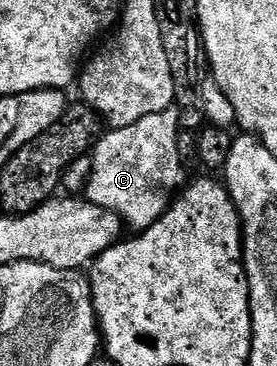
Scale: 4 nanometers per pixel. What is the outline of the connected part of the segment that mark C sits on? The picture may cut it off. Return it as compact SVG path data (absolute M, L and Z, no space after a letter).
M175 108L145 116L137 124L108 129L90 155L91 179L87 182L86 201L115 211L128 227L143 228L161 217L184 185L179 134L181 115Z

